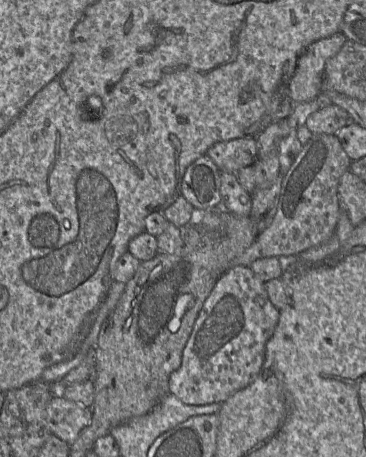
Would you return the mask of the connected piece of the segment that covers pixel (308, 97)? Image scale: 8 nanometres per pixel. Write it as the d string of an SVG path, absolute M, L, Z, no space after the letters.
M342 32L320 39L299 56L296 70L287 88L294 104L312 101L321 95L326 61L335 56L347 38Z

